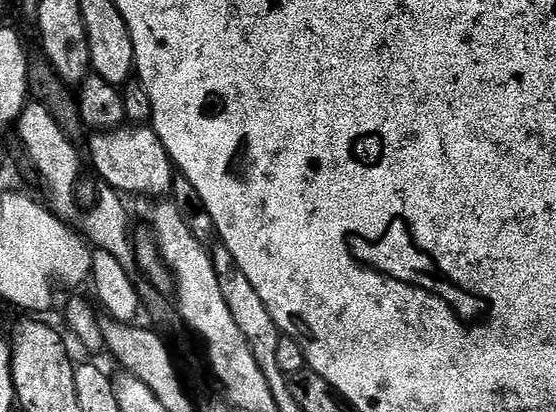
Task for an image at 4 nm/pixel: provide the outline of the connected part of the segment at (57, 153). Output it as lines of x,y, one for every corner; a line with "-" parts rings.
31,101
23,108
17,120
17,131
19,127
19,139
27,150
26,158
39,173
39,178
51,190
52,203
50,210
61,219
70,220
71,214
77,208
75,188
81,182
79,176
79,155
76,144
72,143
67,135
59,128
57,121
49,117
49,112
40,107
38,103

